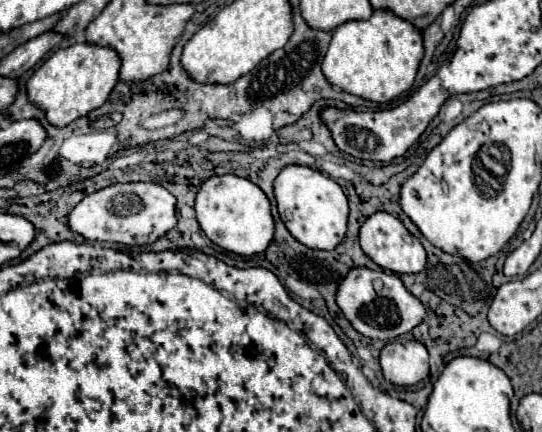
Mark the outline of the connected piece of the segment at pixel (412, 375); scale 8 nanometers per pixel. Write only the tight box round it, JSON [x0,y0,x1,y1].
[381,342,429,386]

